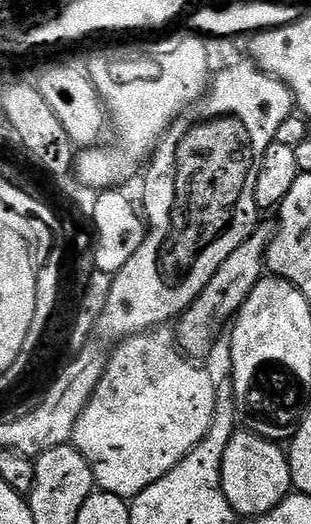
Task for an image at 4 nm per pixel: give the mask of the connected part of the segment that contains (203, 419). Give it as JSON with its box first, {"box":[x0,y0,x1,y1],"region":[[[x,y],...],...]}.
{"box":[71,328,219,500],"region":[[[158,328],[144,334],[135,334],[132,338],[125,339],[124,342],[120,343],[112,351],[107,368],[103,372],[103,376],[99,380],[99,384],[95,388],[91,400],[84,412],[79,416],[79,420],[73,429],[71,444],[87,460],[87,464],[93,473],[96,489],[106,490],[126,500],[137,498],[139,492],[143,492],[147,488],[151,488],[151,484],[163,480],[163,476],[167,476],[167,472],[171,472],[207,436],[207,432],[211,428],[213,417],[215,416],[215,408],[217,407],[217,399],[219,397],[218,383],[213,383],[212,376],[201,367],[204,365],[198,364],[194,359],[182,353],[179,349],[179,342],[175,337],[174,331],[172,329],[170,330],[169,328]]]}

